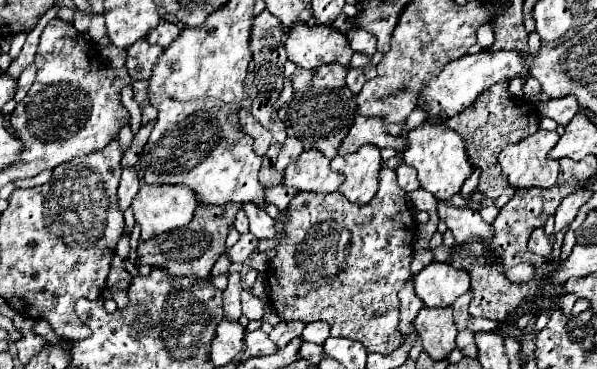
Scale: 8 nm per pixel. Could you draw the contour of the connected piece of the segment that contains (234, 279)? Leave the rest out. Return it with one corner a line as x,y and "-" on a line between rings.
237,272
227,274
227,276
229,276
229,286
223,292
223,308
225,308
225,318
235,322
235,320
241,318
241,300
239,300
239,294
243,290
243,284
241,284
241,276

